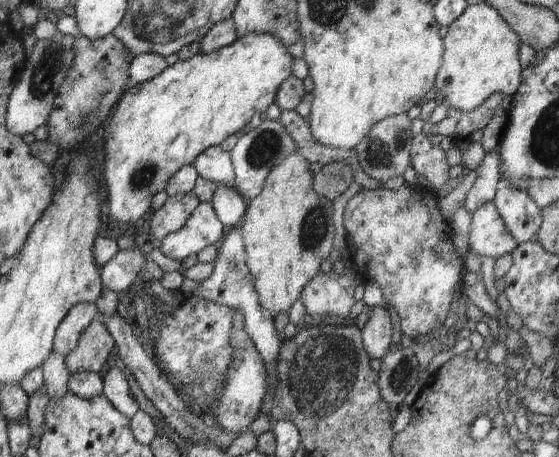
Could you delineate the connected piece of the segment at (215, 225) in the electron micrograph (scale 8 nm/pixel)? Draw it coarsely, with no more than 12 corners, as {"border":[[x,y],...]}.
{"border":[[200,202],[182,229],[161,239],[160,251],[182,261],[219,245],[224,226]]}

